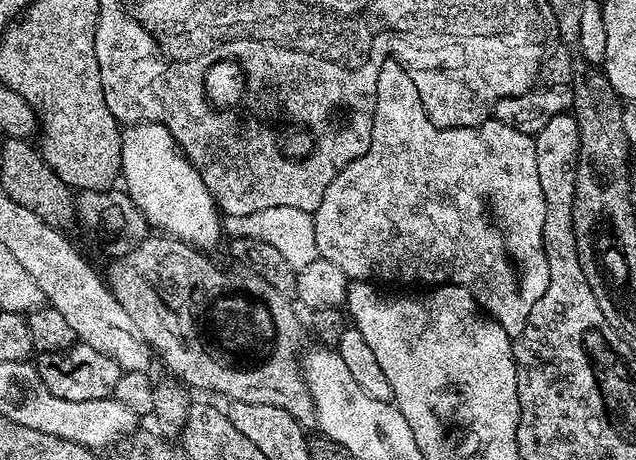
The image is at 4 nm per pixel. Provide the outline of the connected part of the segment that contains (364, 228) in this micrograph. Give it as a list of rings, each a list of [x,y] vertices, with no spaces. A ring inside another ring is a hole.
[[[388,57],[383,61],[383,67],[378,71],[377,92],[375,93],[375,109],[376,119],[371,125],[371,135],[369,136],[369,148],[361,153],[355,161],[351,161],[344,169],[337,174],[335,181],[331,181],[331,185],[327,185],[327,193],[323,193],[323,201],[319,205],[319,209],[312,212],[315,221],[315,245],[317,246],[317,254],[320,258],[331,261],[331,265],[339,265],[339,269],[343,269],[343,273],[348,275],[353,281],[373,281],[382,279],[385,283],[425,283],[421,285],[440,285],[443,283],[454,283],[463,289],[467,289],[481,306],[481,310],[493,319],[499,325],[503,325],[505,332],[510,337],[516,337],[519,333],[523,333],[523,329],[527,325],[527,317],[531,317],[531,309],[535,309],[535,301],[539,301],[539,297],[543,297],[543,293],[549,284],[549,266],[547,265],[547,257],[543,249],[543,217],[545,216],[545,198],[543,197],[543,189],[539,186],[539,165],[535,157],[535,145],[533,144],[534,136],[527,133],[519,133],[519,129],[511,129],[511,125],[503,125],[499,120],[492,117],[480,123],[478,127],[437,127],[433,124],[433,120],[429,118],[425,103],[420,97],[420,89],[418,80],[413,80],[409,76],[409,71],[401,63],[396,63],[393,57]]]

